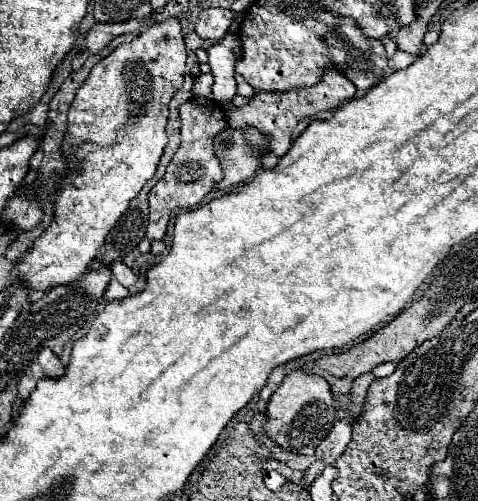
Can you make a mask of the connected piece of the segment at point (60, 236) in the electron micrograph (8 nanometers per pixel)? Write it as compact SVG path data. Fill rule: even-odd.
M168 18L162 24L154 24L132 42L120 44L112 54L102 58L90 72L88 80L76 92L76 98L68 112L68 136L62 142L62 154L70 164L68 176L52 196L54 220L32 242L28 252L16 262L16 280L28 290L48 292L54 286L70 284L88 270L88 264L96 258L108 232L118 222L130 200L144 188L154 176L162 150L168 142L168 102L180 90L186 70L186 46L178 18Z

